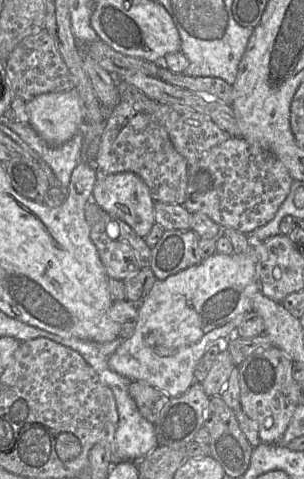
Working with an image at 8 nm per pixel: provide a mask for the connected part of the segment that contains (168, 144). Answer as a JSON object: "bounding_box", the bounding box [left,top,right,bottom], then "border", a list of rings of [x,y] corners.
{"bounding_box":[95,100,187,204],"border":[[[121,100],[110,112],[95,160],[97,181],[119,172],[133,172],[148,186],[153,201],[183,204],[187,187],[187,162],[177,152],[167,131],[149,114],[137,111]]]}

